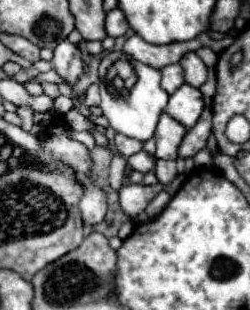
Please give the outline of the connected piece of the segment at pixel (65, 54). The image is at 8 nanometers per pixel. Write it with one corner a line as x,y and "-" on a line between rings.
64,39
62,43
58,43
58,47
54,49
54,59
52,65
56,69
56,73
68,83
74,85
80,75
82,75
82,51
78,45
72,45
68,39

